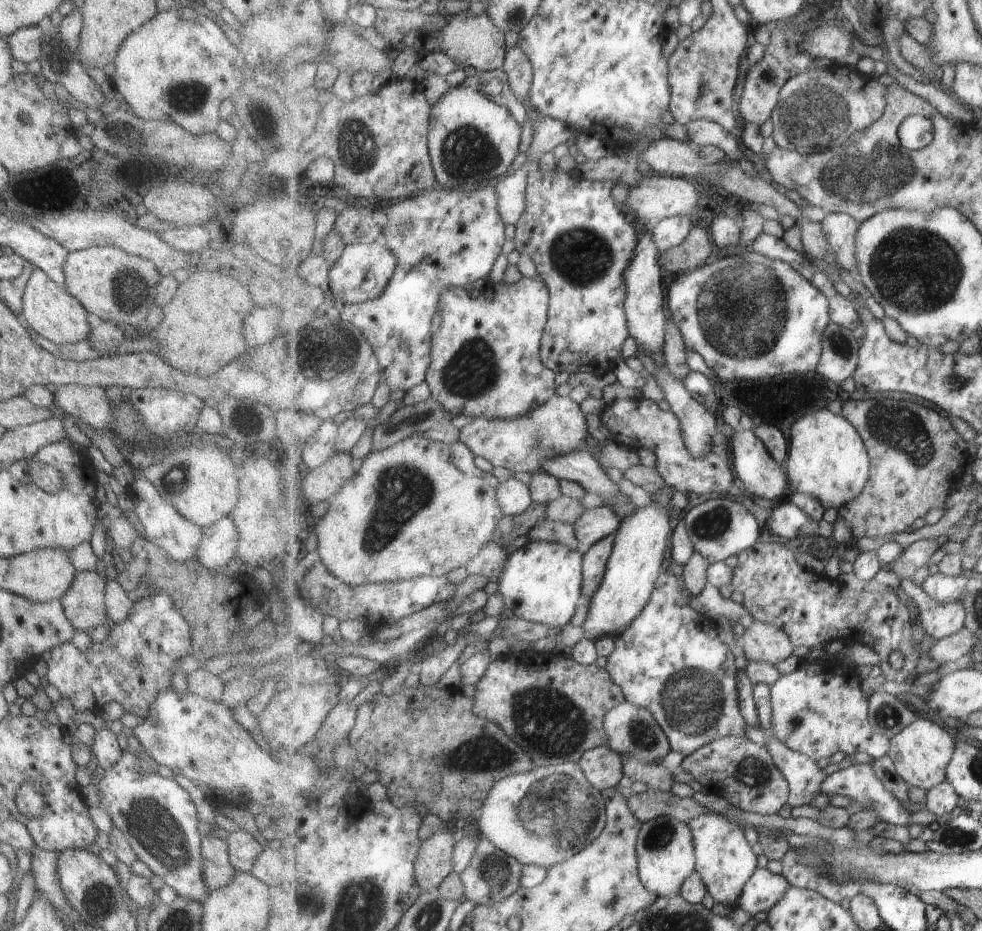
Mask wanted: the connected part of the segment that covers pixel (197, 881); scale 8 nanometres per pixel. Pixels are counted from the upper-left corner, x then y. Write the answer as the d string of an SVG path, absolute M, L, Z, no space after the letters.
M126 750L122 752L122 755L118 758L117 762L113 763L113 766L110 766L109 768L103 769L102 774L95 774L94 779L97 778L101 779L95 786L99 789L99 808L103 808L107 811L109 814L113 826L115 829L120 830L123 833L123 836L129 841L130 847L133 849L133 852L136 854L136 858L143 862L149 870L153 874L156 874L159 876L159 878L162 880L162 884L166 884L169 886L169 888L173 889L173 892L177 896L180 896L181 898L201 903L203 902L203 898L205 898L210 890L206 889L206 886L204 885L203 879L202 879L202 858L200 857L200 834L197 830L197 823L199 820L197 819L197 813L195 812L195 806L191 802L191 799L189 799L189 794L187 791L185 791L181 786L177 785L176 779L167 779L161 777L158 773L156 773L156 770L154 767L150 766L149 763L146 762L146 760L141 756L137 755L135 753L128 753Z

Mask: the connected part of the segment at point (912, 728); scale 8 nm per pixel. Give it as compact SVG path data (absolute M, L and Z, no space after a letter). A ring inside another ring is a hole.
M917 719L890 741L892 748L889 749L887 755L895 763L899 776L906 780L911 787L930 791L947 781L947 768L956 752L957 737L951 736L943 726L939 726L931 720Z

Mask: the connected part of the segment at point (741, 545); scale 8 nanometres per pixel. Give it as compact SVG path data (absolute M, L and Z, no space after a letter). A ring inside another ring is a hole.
M714 496L701 503L700 505L694 506L692 509L688 510L688 513L684 516L686 521L686 526L688 528L688 533L690 539L693 541L694 549L697 553L702 554L710 564L717 562L723 562L731 556L743 553L751 546L757 544L759 540L759 534L763 532L761 524L757 522L757 518L743 506L740 502L736 500L731 500L729 496Z

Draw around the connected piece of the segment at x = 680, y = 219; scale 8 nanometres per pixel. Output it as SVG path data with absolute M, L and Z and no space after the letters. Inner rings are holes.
M672 216L664 218L652 225L654 239L660 252L668 251L680 245L689 236L695 226L695 218L690 216Z

